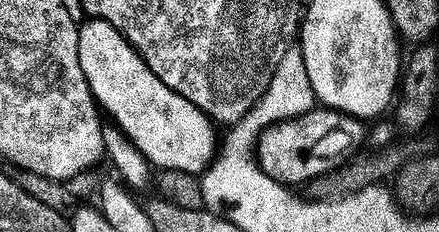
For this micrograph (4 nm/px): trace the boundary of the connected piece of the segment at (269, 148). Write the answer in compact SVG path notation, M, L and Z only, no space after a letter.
M317 107L302 117L269 126L257 142L255 157L268 177L286 187L298 187L316 177L330 176L334 170L329 166L329 109Z

